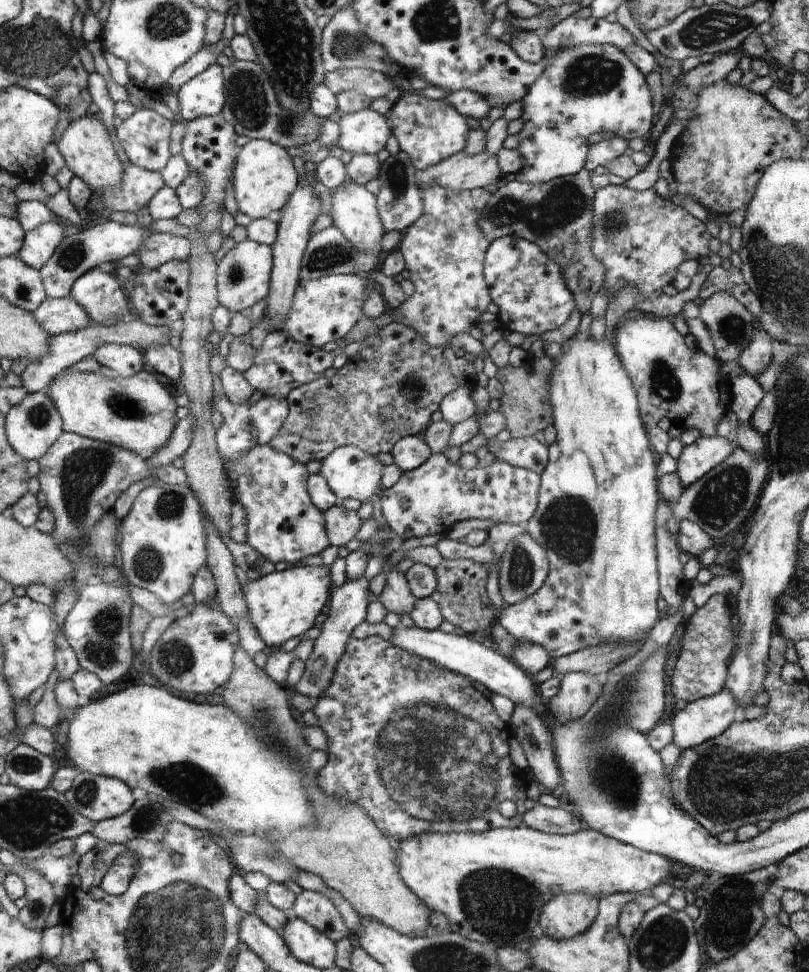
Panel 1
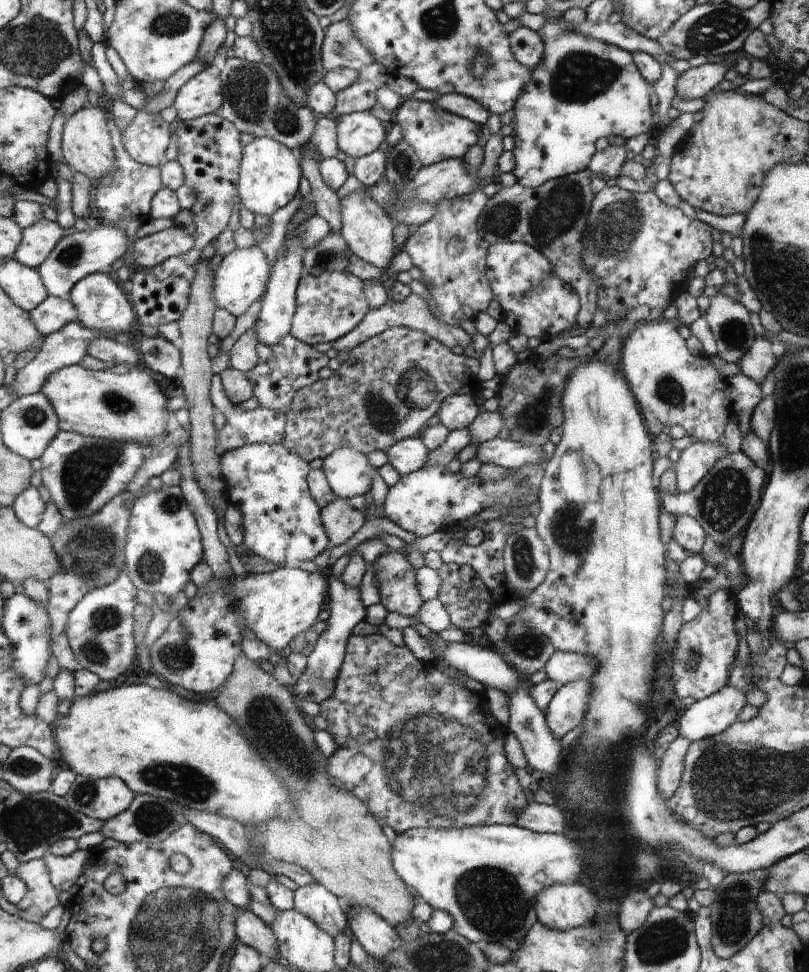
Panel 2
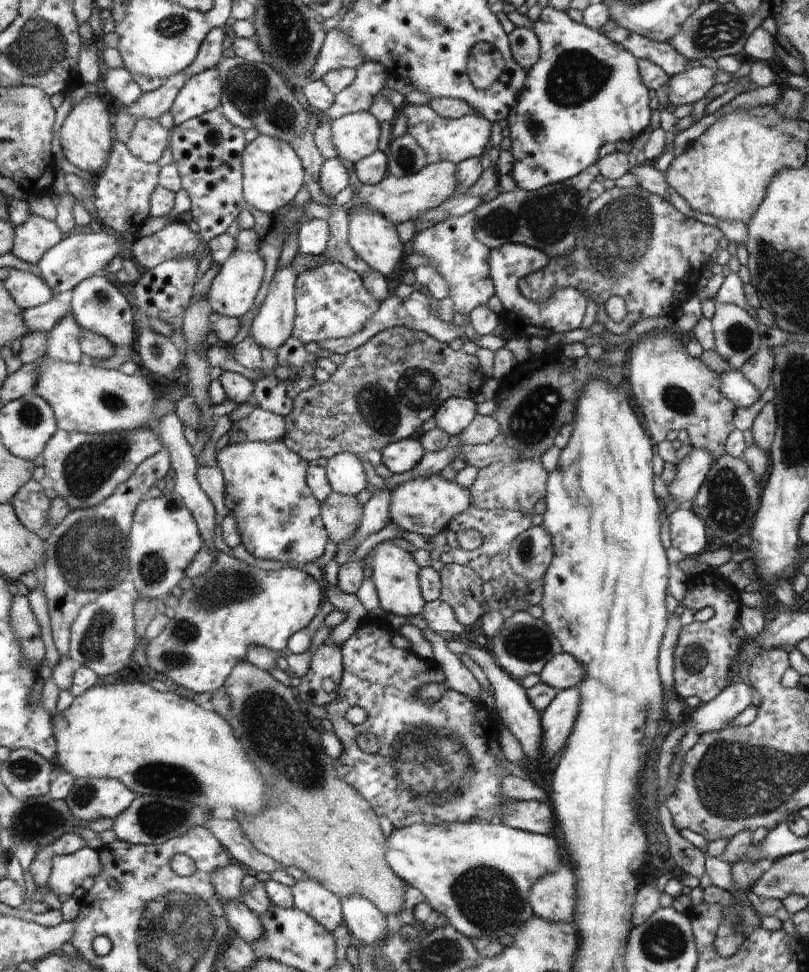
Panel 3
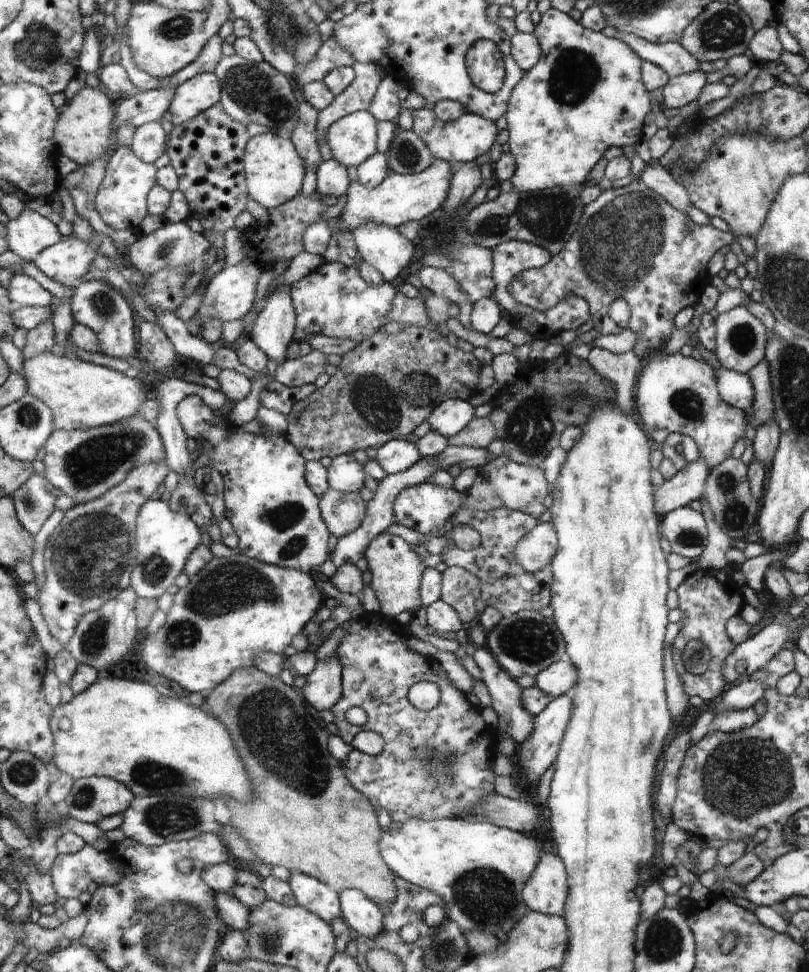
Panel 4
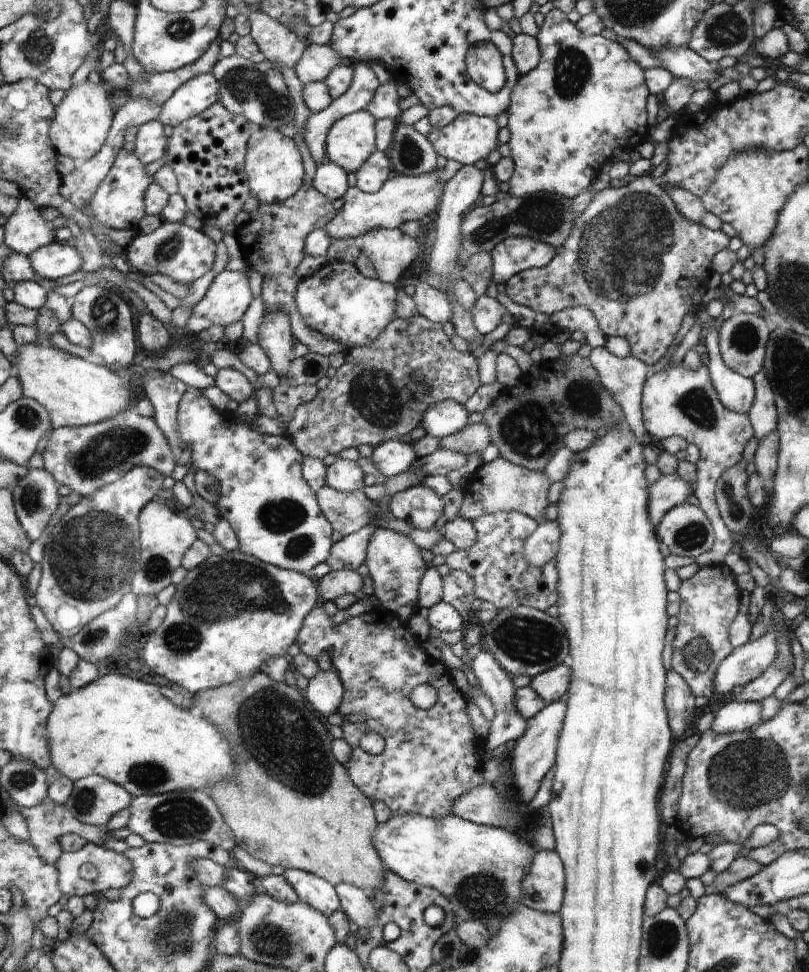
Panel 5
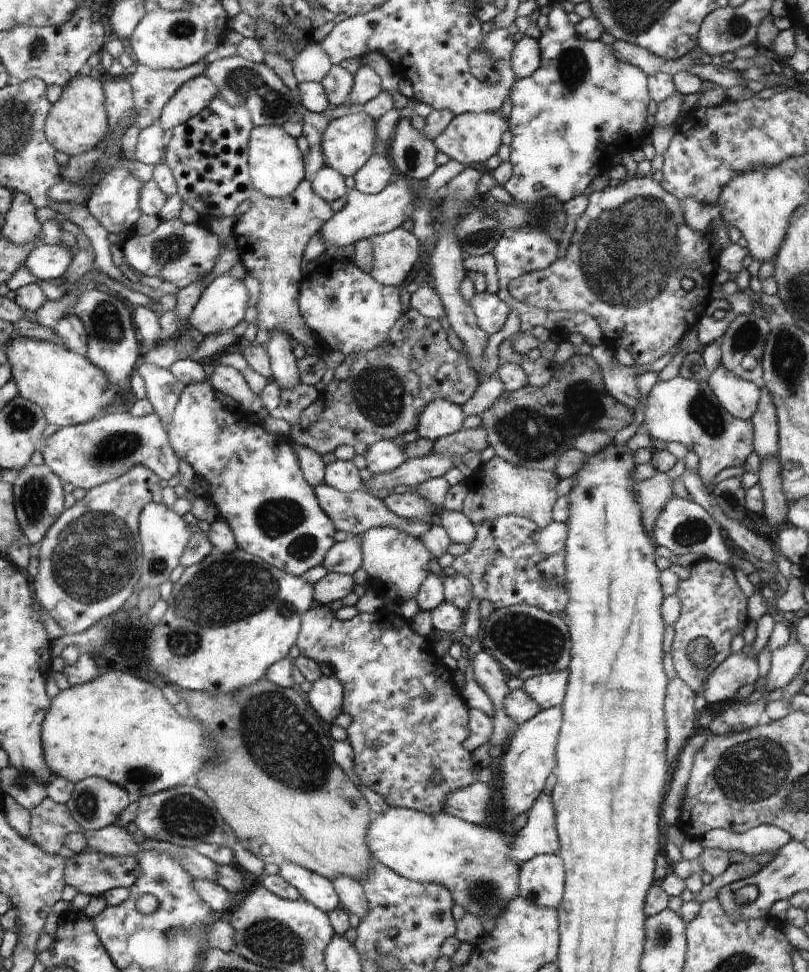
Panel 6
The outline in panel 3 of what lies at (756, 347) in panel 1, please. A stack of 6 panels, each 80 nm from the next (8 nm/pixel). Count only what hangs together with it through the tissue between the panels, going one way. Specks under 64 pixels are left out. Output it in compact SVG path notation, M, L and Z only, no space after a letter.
M763 341L763 345L742 365L740 372L759 390L763 392L771 386L771 372L774 368L773 354Z

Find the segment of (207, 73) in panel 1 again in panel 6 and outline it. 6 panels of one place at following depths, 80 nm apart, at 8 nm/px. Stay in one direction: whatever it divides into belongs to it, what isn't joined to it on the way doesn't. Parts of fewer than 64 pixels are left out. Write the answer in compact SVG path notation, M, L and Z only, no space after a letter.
M204 74L185 82L168 100L158 123L164 130L186 123L188 119L206 110L217 92L216 85Z

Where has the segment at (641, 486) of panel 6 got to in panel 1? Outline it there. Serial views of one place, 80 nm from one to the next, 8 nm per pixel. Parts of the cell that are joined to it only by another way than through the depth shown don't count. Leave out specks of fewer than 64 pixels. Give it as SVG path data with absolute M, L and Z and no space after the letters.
M701 436L693 444L686 446L683 450L682 458L677 462L677 474L684 489L694 484L696 480L700 480L706 472L715 468L720 462L724 462L733 450L734 444L730 443L727 438L720 436L710 436L710 438Z

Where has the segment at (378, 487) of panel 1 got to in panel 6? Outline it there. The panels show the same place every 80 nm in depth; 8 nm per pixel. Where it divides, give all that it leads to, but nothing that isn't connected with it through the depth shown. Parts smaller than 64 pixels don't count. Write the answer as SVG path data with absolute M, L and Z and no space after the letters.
M336 459L326 465L324 482L345 493L367 490L365 482L360 478L360 469L352 461Z

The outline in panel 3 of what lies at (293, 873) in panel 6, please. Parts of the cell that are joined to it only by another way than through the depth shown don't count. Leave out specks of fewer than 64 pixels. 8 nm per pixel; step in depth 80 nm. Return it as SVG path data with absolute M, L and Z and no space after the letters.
M314 879L297 880L291 886L297 909L315 917L332 932L343 920L342 900L323 884Z

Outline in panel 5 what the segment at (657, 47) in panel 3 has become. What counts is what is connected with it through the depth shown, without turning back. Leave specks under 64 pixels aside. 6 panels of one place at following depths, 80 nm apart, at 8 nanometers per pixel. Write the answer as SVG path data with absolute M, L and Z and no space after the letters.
M688 47L650 52L662 60L664 68L675 78L713 82L715 78L721 76L717 73L716 62L708 62Z

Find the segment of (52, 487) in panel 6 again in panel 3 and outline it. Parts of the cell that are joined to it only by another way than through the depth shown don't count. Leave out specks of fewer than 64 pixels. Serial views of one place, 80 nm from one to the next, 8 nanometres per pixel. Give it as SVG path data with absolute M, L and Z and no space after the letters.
M31 480L14 496L11 503L15 507L19 520L33 533L46 525L50 499L44 496L38 482Z

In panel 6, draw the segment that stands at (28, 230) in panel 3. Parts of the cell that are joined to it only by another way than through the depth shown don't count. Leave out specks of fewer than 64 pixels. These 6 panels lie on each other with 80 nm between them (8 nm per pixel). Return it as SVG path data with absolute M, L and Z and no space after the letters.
M14 193L2 233L3 238L20 246L35 243L43 235L43 226L36 218L35 203L26 193Z

